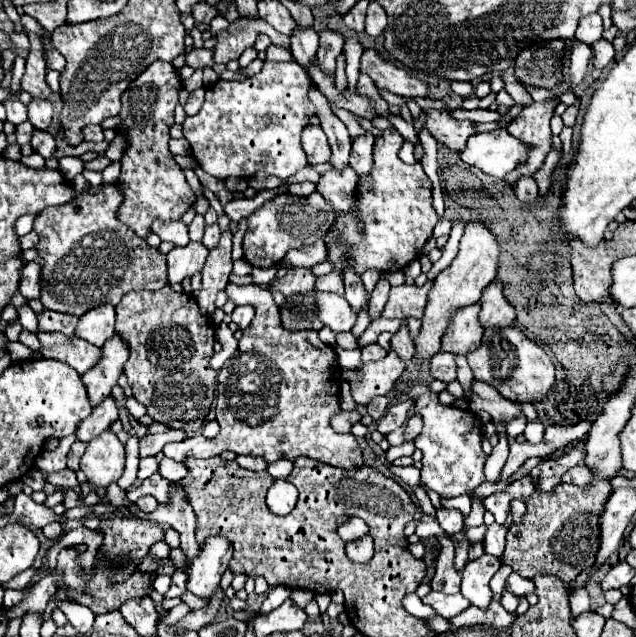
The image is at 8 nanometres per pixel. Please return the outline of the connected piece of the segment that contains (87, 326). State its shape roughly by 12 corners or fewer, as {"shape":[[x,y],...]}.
{"shape":[[92,308],[80,316],[76,336],[102,346],[114,336],[116,308]]}

